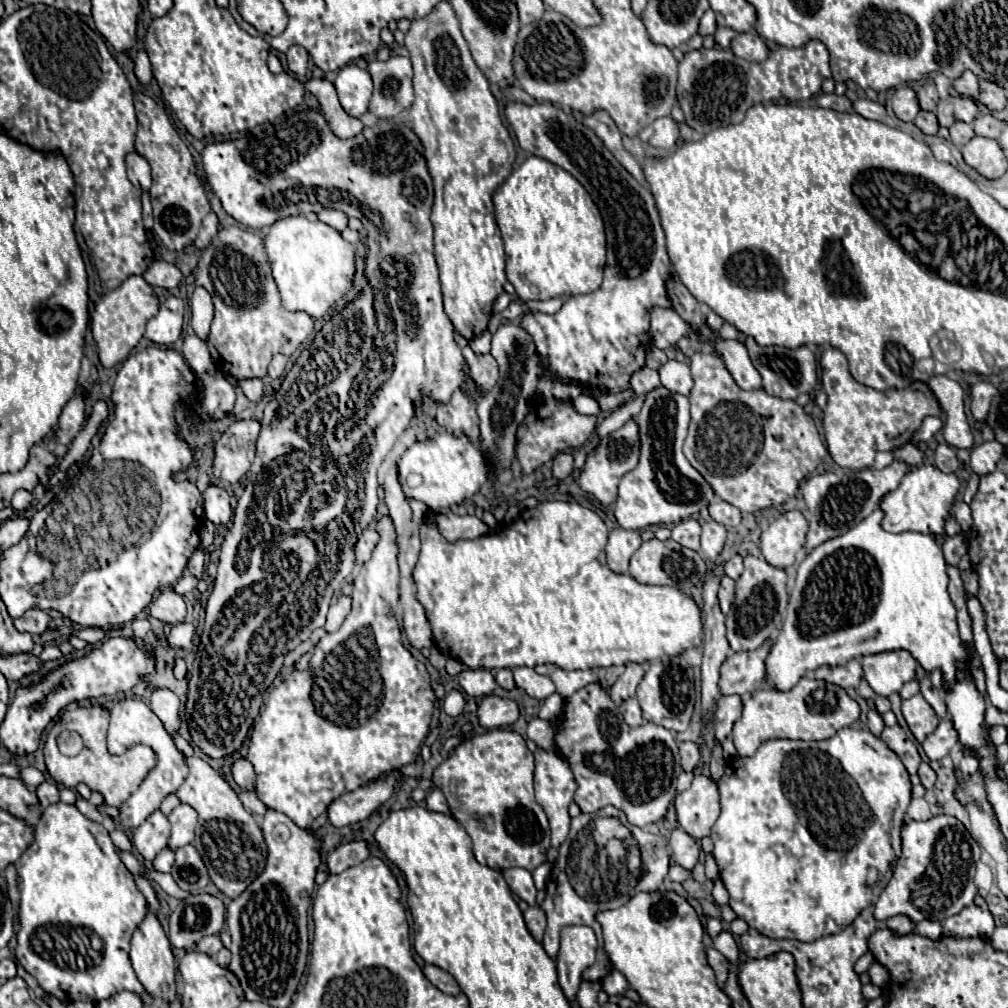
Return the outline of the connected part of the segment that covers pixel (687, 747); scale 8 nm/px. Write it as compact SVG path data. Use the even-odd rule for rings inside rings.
M680 742L680 764L686 772L692 772L700 762L700 752L696 742Z

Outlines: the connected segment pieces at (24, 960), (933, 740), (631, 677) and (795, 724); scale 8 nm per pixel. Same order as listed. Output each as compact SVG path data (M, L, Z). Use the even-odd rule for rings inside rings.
M56 802L42 812L42 818L34 828L36 830L34 844L28 846L28 850L20 856L20 862L16 862L18 890L20 890L20 922L22 922L22 930L18 932L16 958L26 968L26 972L38 980L38 984L46 994L56 996L62 1002L78 1002L78 1000L100 1002L106 1000L108 996L114 996L116 992L130 990L140 994L144 998L144 1004L150 1006L154 1004L154 998L150 998L142 988L128 956L132 932L136 932L140 920L144 920L148 902L144 894L138 890L132 872L120 860L118 850L110 840L110 834L104 830L104 826L98 824L98 834L92 834L90 826L92 820L88 820L74 804ZM72 928L90 930L102 940L100 960L82 962L82 958L80 960L76 958L74 950L76 946L70 946Z
M940 722L940 726L926 736L922 748L930 760L942 760L956 742L958 742L958 734L952 722Z
M628 664L626 672L616 680L616 684L610 688L610 696L616 704L622 704L624 700L632 698L636 694L636 688L640 680L644 678L644 670L640 664Z
M802 678L790 692L758 690L744 700L742 718L732 728L732 738L740 756L754 756L762 742L772 738L826 740L840 728L852 726L860 716L860 706L840 686L816 678Z

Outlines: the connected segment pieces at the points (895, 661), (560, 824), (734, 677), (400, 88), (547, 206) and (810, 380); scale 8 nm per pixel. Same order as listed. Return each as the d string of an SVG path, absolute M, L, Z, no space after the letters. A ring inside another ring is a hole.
M906 650L862 658L864 678L880 696L890 696L898 692L906 682L914 680L916 666L916 660Z
M538 748L533 754L535 760L534 788L536 788L536 802L544 808L544 812L548 816L550 830L552 830L552 848L558 848L570 832L568 806L570 806L574 790L576 790L576 780L572 776L572 770L570 770L568 762L562 760L558 754L546 752L542 748Z
M770 642L752 652L738 652L724 660L720 668L720 692L746 696L764 686L766 668L764 658L768 654Z
M392 56L386 62L374 60L368 64L368 72L374 80L374 94L368 104L370 114L388 120L412 104L412 62L408 58Z
M528 156L512 176L496 188L492 202L494 218L506 250L506 276L516 288L520 300L550 300L554 296L590 294L600 288L606 264L604 222L584 186L570 172L544 158Z
M750 336L746 338L744 344L750 352L750 360L752 360L754 368L762 376L762 388L770 396L796 400L800 394L814 390L814 386L818 382L818 378L816 378L816 358L814 358L814 354L808 346L800 346L796 350L788 350L788 348L782 348L782 346L758 346L756 340L752 340Z

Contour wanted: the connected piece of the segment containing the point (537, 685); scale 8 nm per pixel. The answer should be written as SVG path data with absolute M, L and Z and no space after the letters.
M514 668L512 672L516 686L522 688L534 700L546 700L556 690L550 676L540 676L532 668Z

